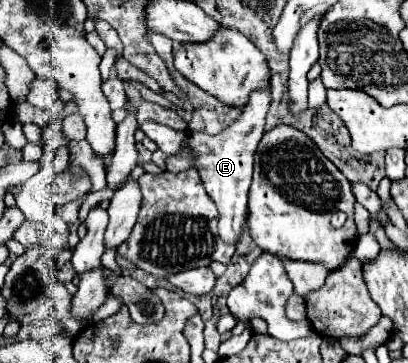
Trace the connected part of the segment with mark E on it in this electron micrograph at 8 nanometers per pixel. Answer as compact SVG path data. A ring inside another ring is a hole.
M258 90L252 92L250 102L242 108L240 118L230 124L224 132L216 136L208 136L202 132L178 132L172 130L164 124L158 124L154 120L142 122L140 130L158 144L158 148L166 156L174 156L184 148L190 148L194 166L200 174L200 180L208 192L208 196L214 200L220 212L218 228L220 228L220 238L228 244L236 244L240 238L240 228L246 222L246 204L248 204L248 186L252 182L252 168L254 168L254 152L256 146L264 134L264 118L270 108L270 90Z

